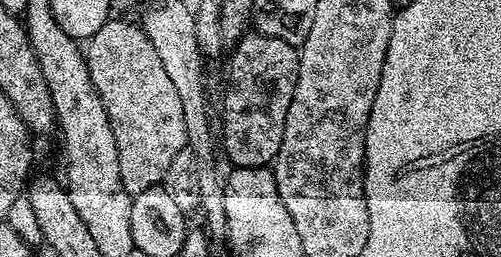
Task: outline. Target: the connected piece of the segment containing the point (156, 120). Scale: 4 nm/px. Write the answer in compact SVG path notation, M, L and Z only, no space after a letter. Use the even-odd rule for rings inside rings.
M112 17L107 20L105 25L101 25L101 29L97 29L97 33L93 33L91 39L86 40L85 54L89 77L101 97L101 101L105 105L106 118L113 129L113 141L117 141L117 161L121 165L121 185L132 197L145 193L145 189L149 189L150 187L160 186L165 177L165 169L169 169L169 165L173 165L173 157L177 157L177 153L181 153L181 149L187 146L187 137L185 112L181 109L181 97L177 97L177 89L173 89L173 81L169 81L169 77L165 73L165 68L161 65L161 57L157 57L157 49L153 49L149 37L143 32L142 26L138 22L126 23L123 19Z

